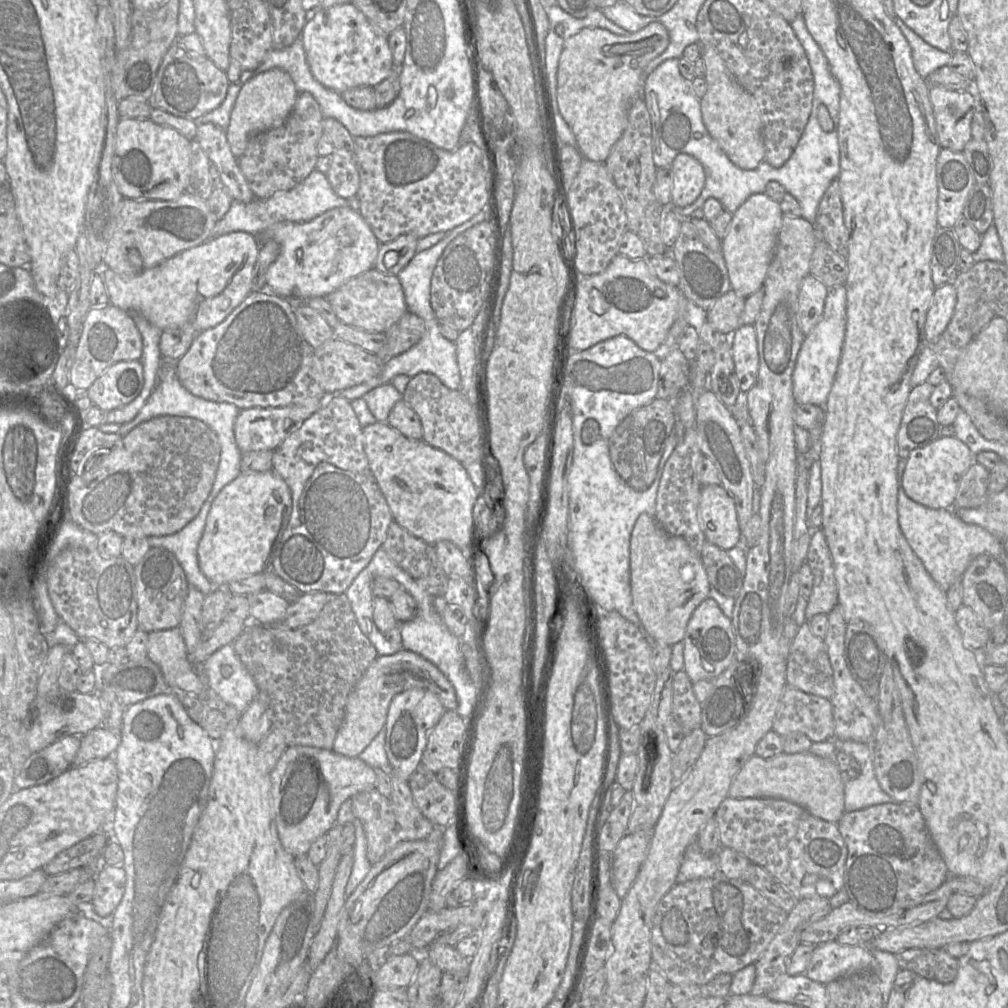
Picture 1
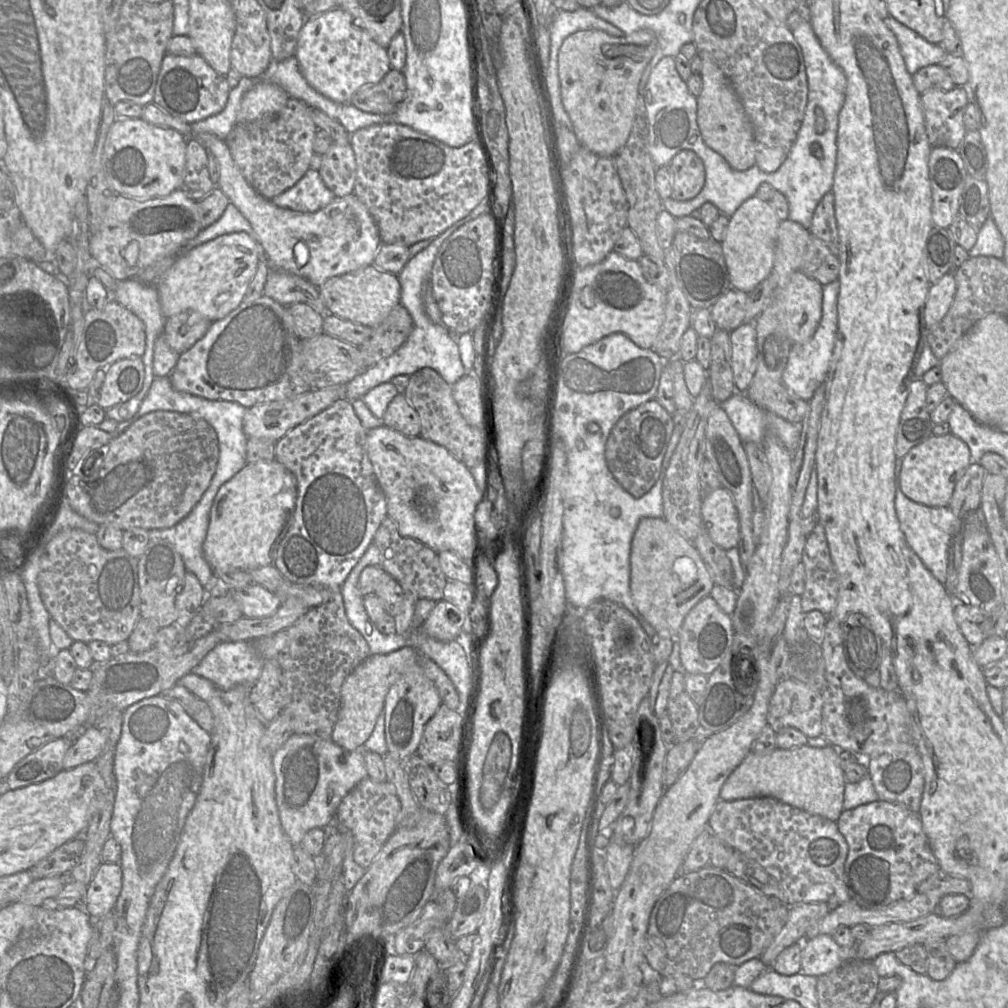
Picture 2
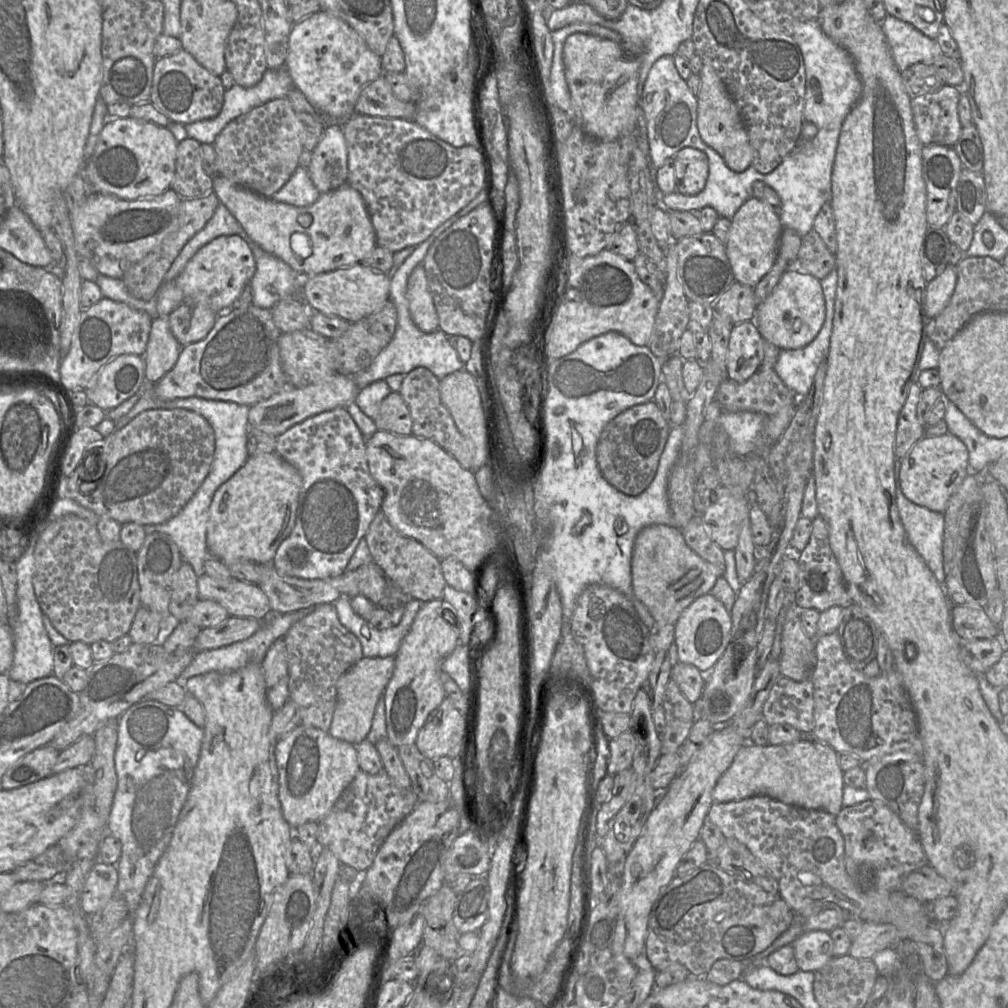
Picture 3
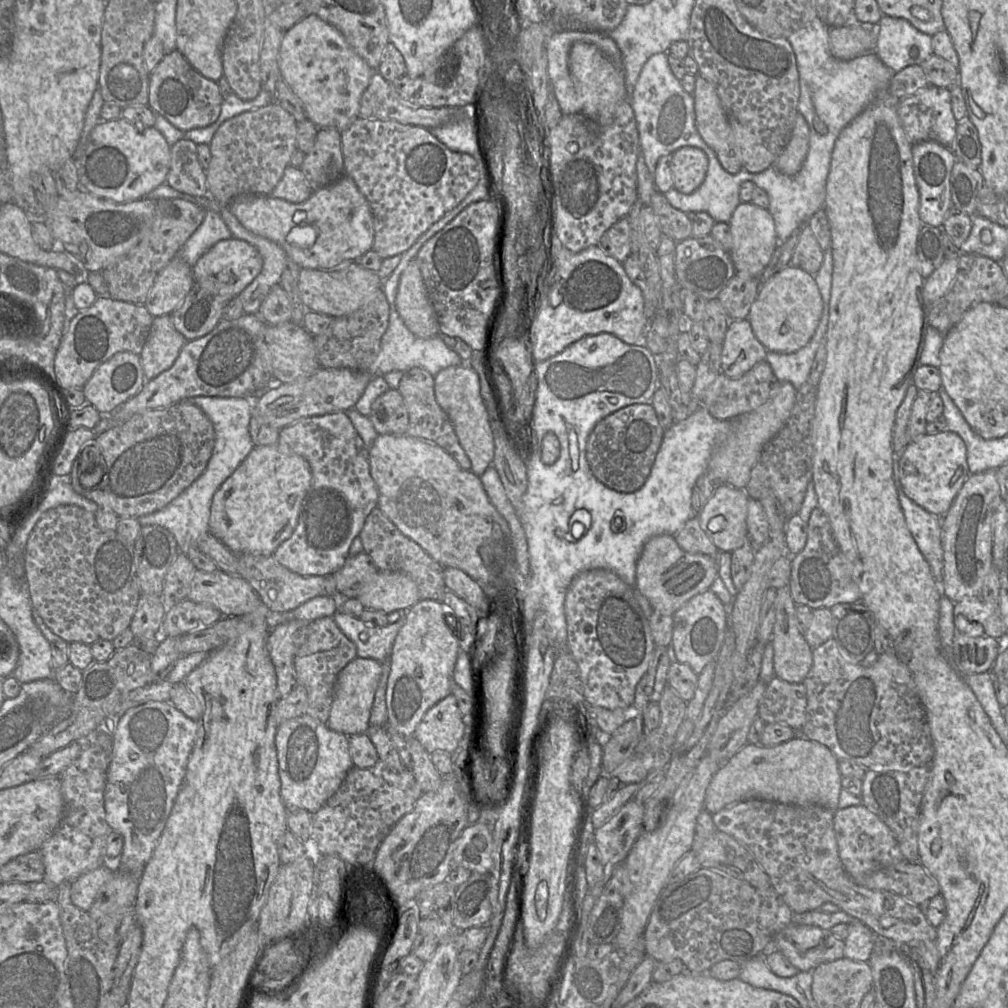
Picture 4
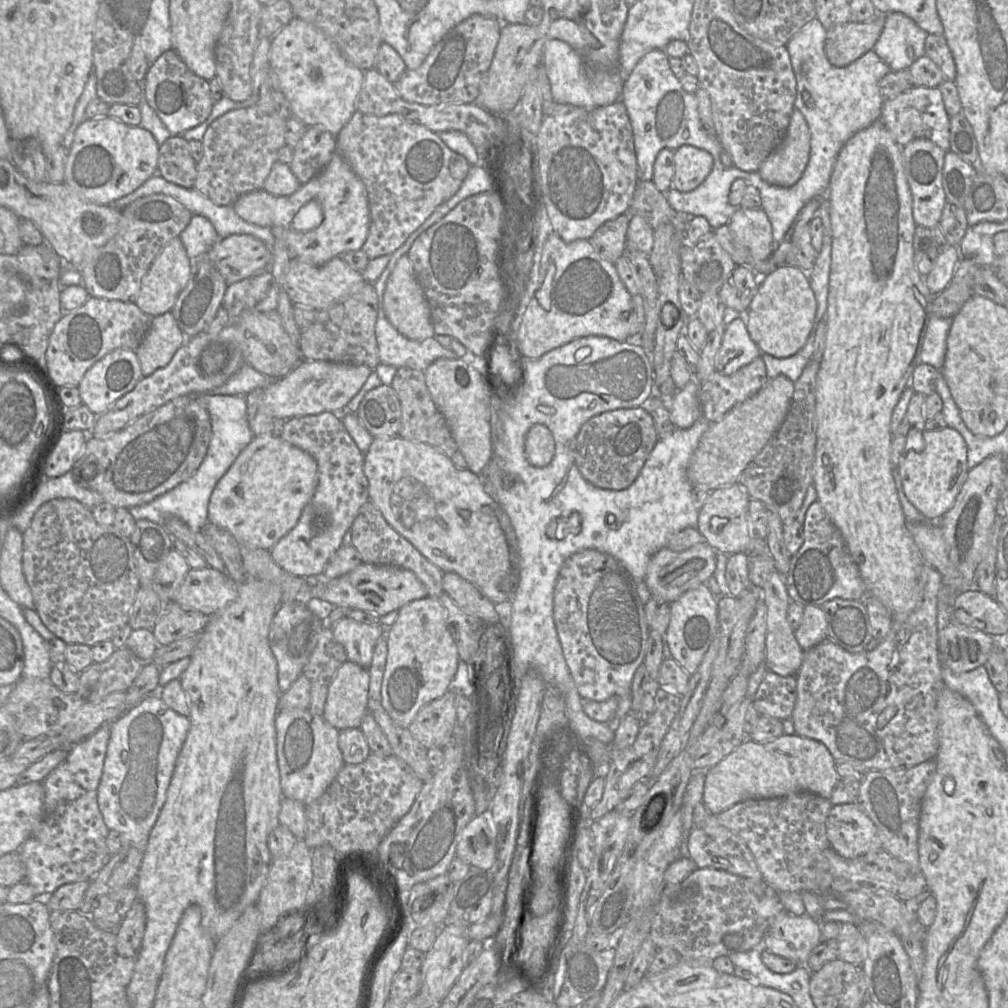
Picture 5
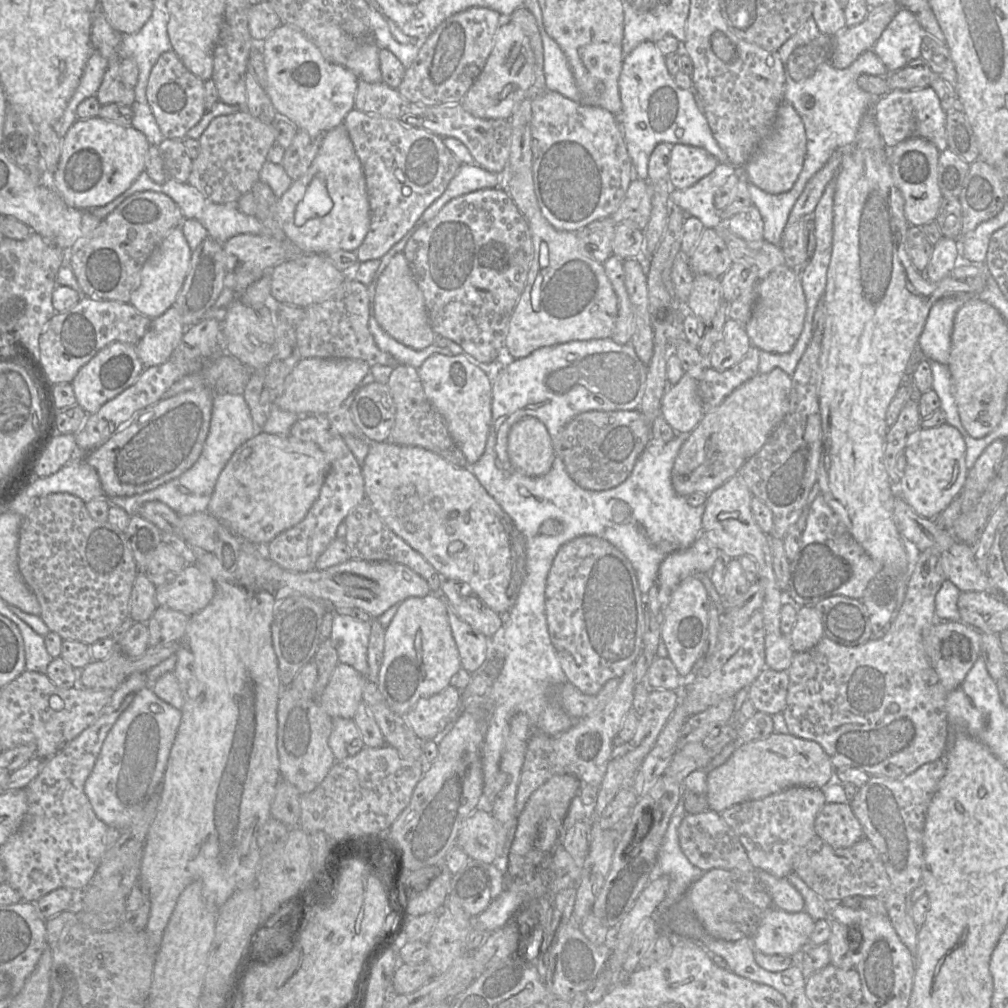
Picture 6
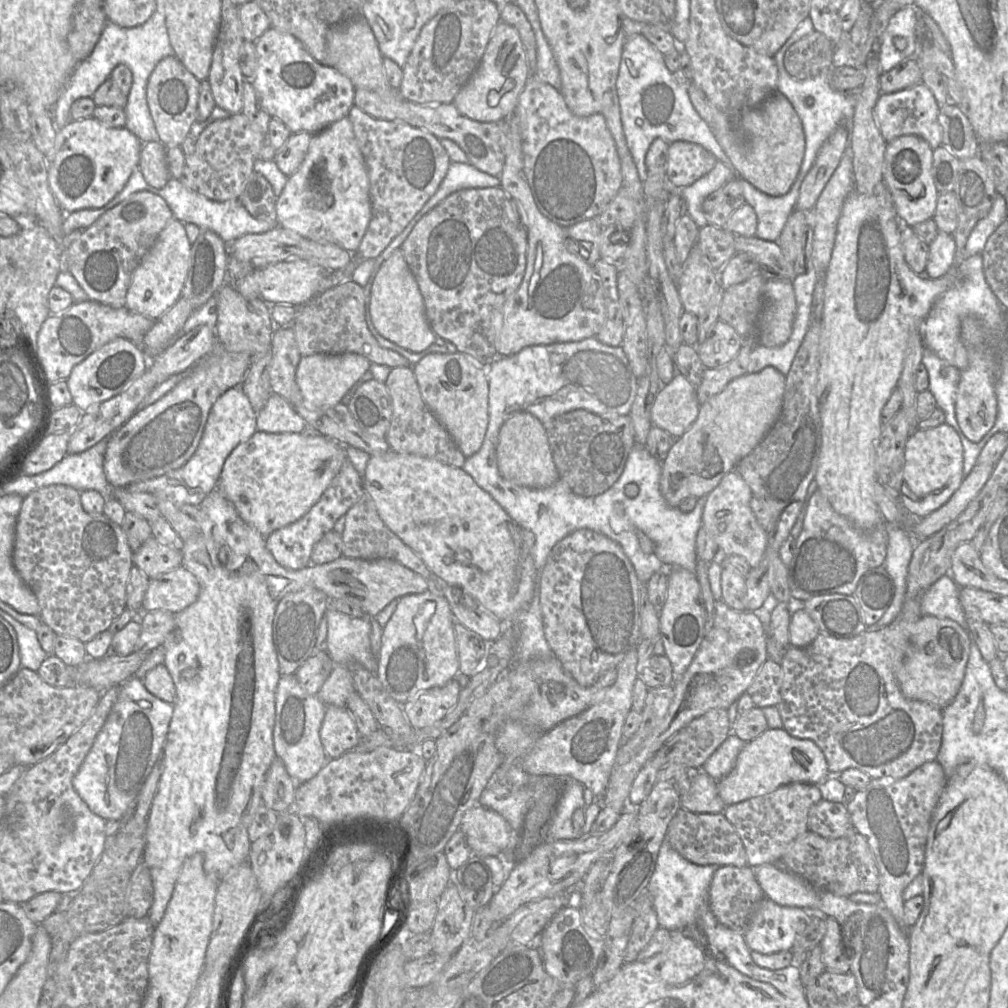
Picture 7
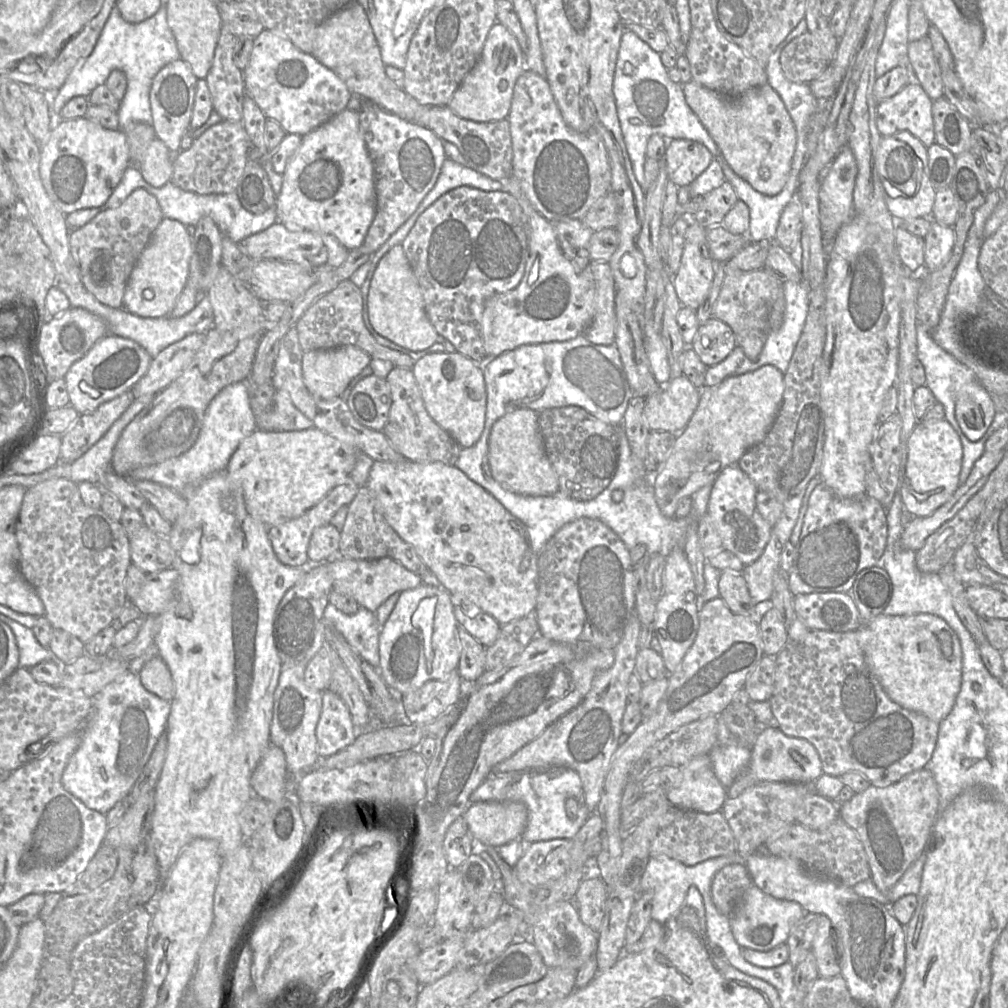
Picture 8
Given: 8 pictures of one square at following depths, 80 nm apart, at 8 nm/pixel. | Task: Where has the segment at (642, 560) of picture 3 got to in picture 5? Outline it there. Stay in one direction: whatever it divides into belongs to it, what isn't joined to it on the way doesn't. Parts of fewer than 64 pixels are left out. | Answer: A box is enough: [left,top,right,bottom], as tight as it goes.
[644,541,717,603]

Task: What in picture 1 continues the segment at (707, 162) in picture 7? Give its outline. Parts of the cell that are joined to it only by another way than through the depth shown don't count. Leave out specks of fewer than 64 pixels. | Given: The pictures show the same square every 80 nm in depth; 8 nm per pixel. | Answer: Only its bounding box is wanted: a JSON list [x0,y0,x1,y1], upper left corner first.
[671,154,705,207]

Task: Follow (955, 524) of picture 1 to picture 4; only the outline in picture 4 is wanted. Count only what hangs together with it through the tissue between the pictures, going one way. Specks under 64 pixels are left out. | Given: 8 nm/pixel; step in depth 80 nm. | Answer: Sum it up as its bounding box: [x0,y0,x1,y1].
[893,451,943,584]

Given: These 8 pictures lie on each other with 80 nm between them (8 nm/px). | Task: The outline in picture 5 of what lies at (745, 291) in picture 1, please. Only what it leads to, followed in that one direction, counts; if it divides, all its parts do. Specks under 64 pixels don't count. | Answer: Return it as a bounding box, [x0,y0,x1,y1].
[726,207,776,261]

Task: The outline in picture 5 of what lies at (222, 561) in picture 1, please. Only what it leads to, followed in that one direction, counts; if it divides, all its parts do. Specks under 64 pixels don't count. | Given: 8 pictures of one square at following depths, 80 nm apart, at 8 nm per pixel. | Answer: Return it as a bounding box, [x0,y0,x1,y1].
[208,435,318,550]

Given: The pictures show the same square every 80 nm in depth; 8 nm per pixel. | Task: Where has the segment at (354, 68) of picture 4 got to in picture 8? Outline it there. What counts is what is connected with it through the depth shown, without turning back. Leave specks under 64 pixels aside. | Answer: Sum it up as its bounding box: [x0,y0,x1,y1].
[242,29,352,134]

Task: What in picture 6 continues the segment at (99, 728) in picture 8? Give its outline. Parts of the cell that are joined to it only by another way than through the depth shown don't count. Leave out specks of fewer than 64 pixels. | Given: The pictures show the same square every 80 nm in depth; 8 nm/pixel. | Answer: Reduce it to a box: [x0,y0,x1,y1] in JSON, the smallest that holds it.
[85,654,182,830]

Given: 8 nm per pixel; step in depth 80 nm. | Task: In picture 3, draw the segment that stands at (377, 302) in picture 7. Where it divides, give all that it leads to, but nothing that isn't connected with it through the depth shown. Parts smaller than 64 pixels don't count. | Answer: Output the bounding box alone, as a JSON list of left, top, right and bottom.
[406,264,439,333]

